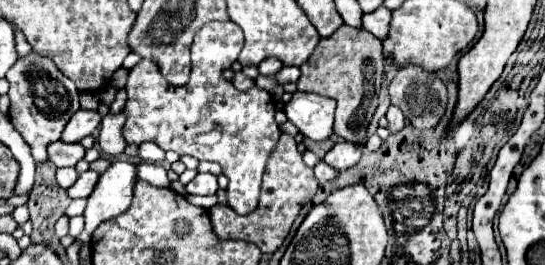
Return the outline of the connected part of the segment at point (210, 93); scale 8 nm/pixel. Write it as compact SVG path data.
M211 21L191 45L191 77L183 87L165 83L155 61L141 59L131 71L125 85L127 101L123 107L123 137L127 143L157 143L163 151L191 155L199 161L215 161L229 179L227 203L239 215L255 211L259 205L261 177L279 141L279 125L275 121L275 101L269 91L239 91L223 77L223 69L231 67L243 47L243 31L233 21Z

